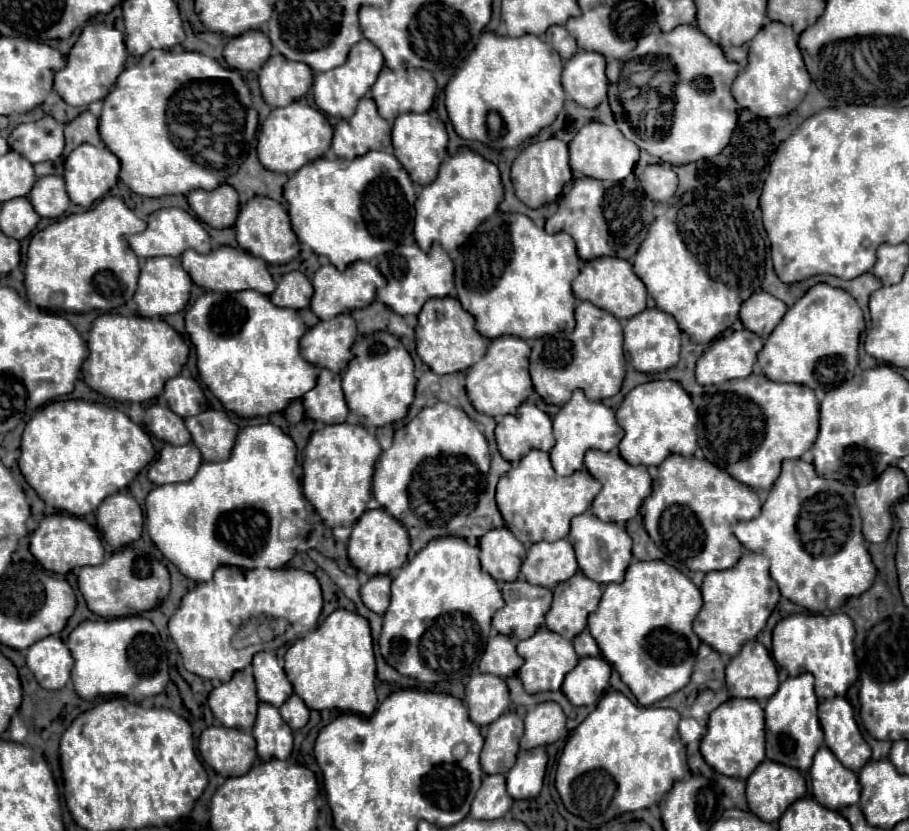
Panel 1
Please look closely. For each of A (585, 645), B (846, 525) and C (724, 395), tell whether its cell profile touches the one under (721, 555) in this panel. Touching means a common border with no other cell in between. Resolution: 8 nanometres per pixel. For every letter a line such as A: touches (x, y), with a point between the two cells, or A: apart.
A: apart
B: touches (739, 541)
C: touches (726, 471)

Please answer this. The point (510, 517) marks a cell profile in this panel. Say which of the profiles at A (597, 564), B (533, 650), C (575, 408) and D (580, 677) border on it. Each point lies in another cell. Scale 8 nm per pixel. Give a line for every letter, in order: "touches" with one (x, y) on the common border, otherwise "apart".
A: touches (571, 520)
B: apart
C: touches (555, 470)
D: apart

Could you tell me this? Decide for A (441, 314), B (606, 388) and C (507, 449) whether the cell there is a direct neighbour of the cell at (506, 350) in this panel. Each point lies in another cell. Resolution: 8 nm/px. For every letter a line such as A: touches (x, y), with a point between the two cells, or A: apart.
A: touches (478, 359)
B: touches (528, 369)
C: touches (514, 409)

